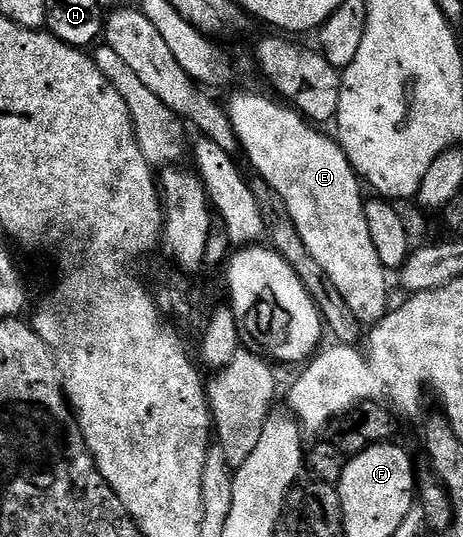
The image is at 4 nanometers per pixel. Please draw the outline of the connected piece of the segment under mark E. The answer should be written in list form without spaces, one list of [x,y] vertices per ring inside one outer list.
[[[255,90],[233,94],[227,103],[231,124],[237,133],[240,149],[249,157],[254,166],[256,177],[266,182],[279,194],[286,204],[287,212],[302,237],[303,244],[315,258],[316,263],[327,272],[328,279],[339,288],[340,295],[349,308],[363,324],[376,324],[385,317],[390,309],[389,282],[385,265],[375,253],[375,244],[371,241],[371,231],[367,229],[365,215],[366,199],[361,198],[362,183],[353,170],[349,158],[341,146],[332,137],[320,134],[316,125],[302,118],[292,106],[284,104],[276,97],[268,98]]]

